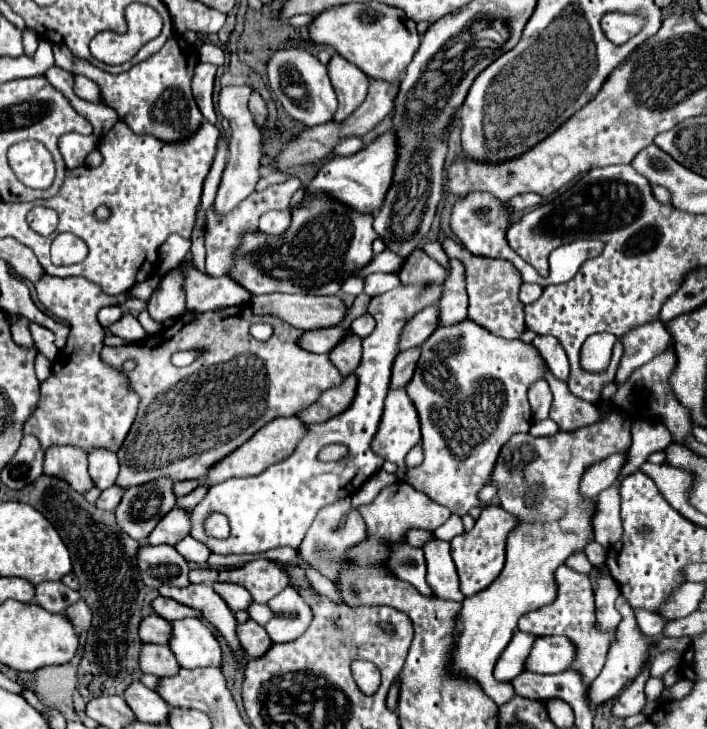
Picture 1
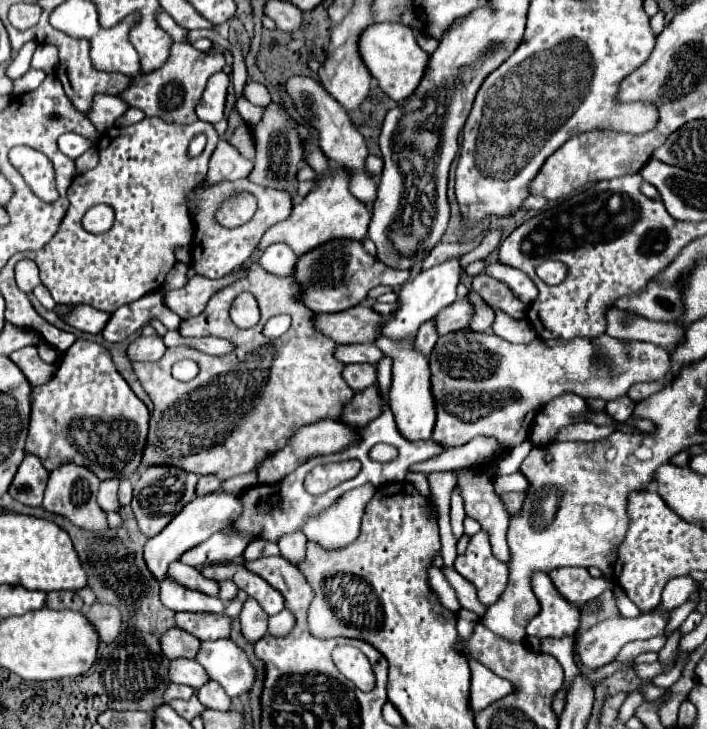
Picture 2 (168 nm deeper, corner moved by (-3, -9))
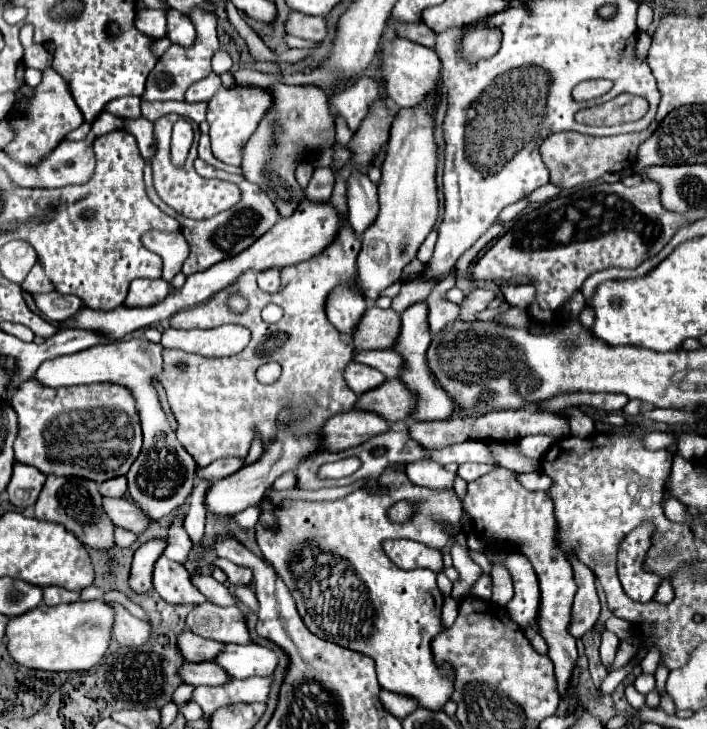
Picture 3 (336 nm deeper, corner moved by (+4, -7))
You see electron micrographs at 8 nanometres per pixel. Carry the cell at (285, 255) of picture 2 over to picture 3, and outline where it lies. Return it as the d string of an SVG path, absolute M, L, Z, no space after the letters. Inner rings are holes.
M269 269L269 271L263 271L263 273L257 273L257 283L263 291L267 293L275 293L281 285L279 281L279 271L277 269Z

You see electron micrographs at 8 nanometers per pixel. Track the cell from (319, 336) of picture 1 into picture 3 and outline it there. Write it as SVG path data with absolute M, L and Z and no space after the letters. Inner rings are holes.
M387 349L387 351L359 351L355 361L379 369L387 379L397 379L397 377L401 377L401 371L403 371L403 359L393 349Z

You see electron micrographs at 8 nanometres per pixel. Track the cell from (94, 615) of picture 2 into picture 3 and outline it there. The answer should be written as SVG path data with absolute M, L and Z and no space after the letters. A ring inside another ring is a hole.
M113 603L115 607L115 625L113 625L113 639L119 641L119 645L127 647L139 647L149 641L151 627L147 621L141 621L133 617L125 607L119 603Z

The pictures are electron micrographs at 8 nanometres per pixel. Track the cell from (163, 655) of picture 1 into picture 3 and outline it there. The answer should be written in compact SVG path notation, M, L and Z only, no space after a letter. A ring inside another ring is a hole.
M215 661L209 663L185 663L181 669L181 677L185 683L191 685L225 685L229 679L229 675L225 675L225 671L221 671L221 667Z

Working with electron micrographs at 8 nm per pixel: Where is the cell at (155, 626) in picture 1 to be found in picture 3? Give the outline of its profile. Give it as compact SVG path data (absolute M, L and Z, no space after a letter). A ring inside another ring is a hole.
M183 631L179 635L179 649L187 661L215 661L217 655L225 649L225 643L199 637L193 631Z

